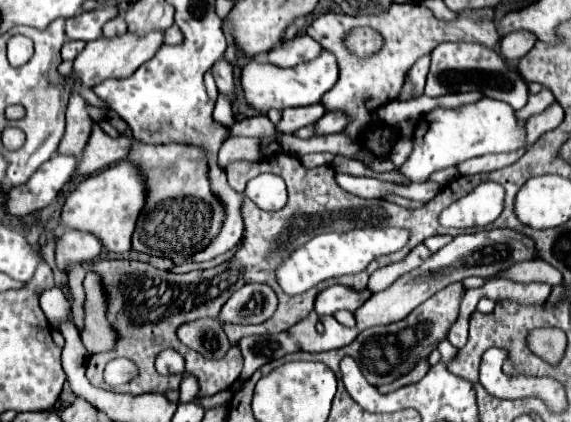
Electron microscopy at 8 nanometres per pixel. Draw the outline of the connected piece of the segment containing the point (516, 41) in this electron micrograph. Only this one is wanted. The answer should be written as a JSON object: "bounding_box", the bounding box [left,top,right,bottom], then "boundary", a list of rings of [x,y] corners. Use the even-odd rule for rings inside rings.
{"bounding_box":[501,31,537,61],"boundary":[[[529,31],[507,33],[507,35],[501,39],[501,53],[503,53],[505,59],[517,61],[517,59],[521,59],[535,43],[537,43],[537,35],[531,35]]]}

